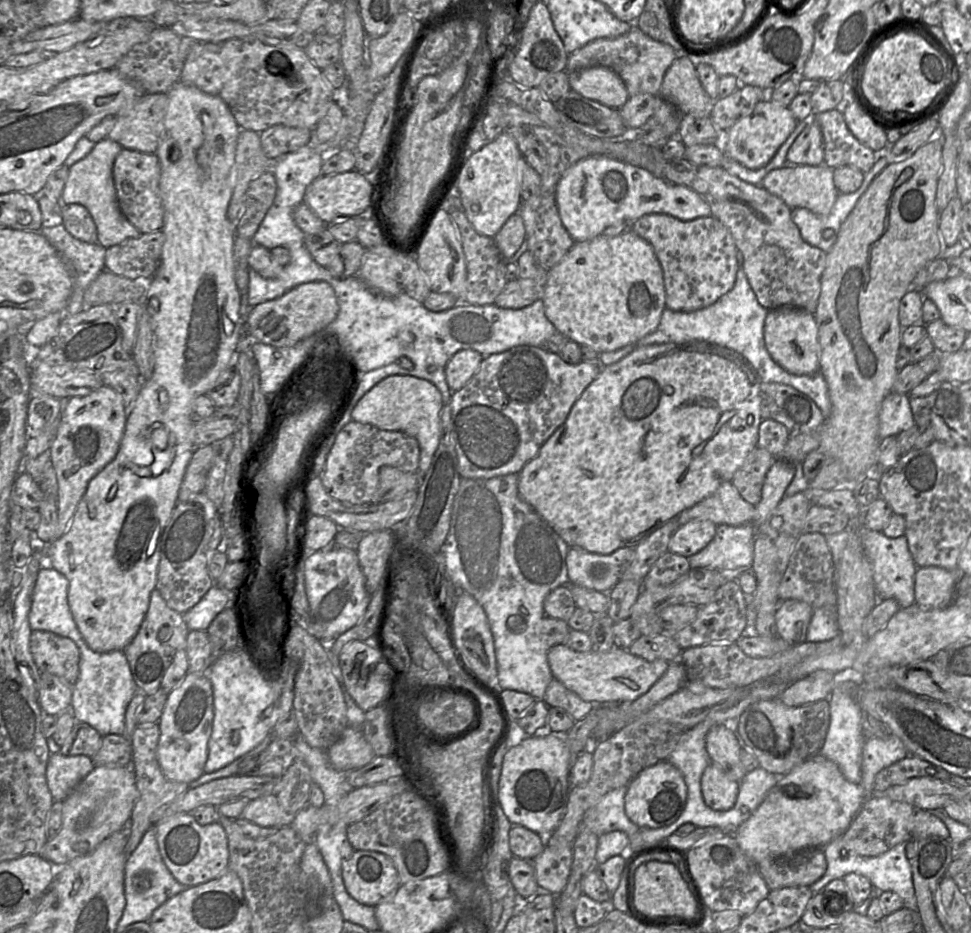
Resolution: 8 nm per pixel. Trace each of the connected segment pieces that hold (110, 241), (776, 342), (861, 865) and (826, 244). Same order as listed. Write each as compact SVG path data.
M109 138L96 143L88 155L69 168L68 178L60 198L62 204L80 204L89 211L97 228L97 243L105 249L141 235L122 214L118 206L113 165L121 150L122 147Z
M796 307L768 310L763 339L771 358L783 369L797 375L819 372L818 329L814 314Z
M840 835L822 848L827 860L827 869L824 875L812 884L810 888L813 894L816 894L822 892L823 888L832 880L842 879L849 873L861 874L870 880L874 890L893 891L904 900L905 907L918 911L912 881L911 865L906 856L906 845L907 841L903 841L885 853L873 857L859 855L848 855L842 857L841 850L843 849L843 840L842 835Z
M887 144L878 153L877 160L872 168L865 173L861 186L853 193L839 193L830 213L820 216L806 208L794 208L791 219L798 227L802 239L809 245L828 252L836 242L842 223L855 207L859 198L867 190L872 180L893 162L890 156L890 146Z

